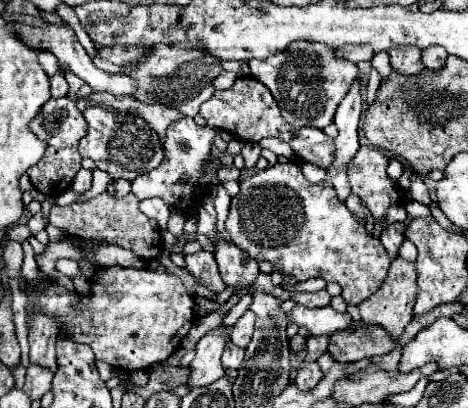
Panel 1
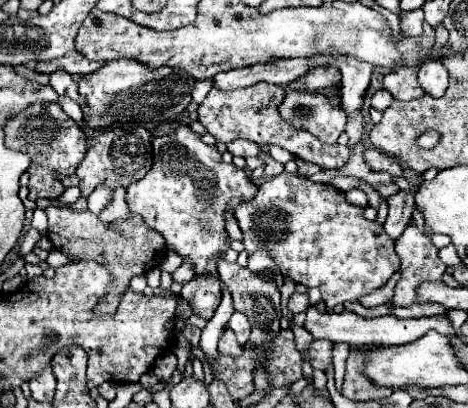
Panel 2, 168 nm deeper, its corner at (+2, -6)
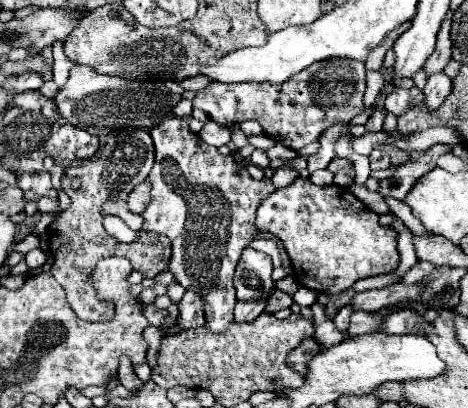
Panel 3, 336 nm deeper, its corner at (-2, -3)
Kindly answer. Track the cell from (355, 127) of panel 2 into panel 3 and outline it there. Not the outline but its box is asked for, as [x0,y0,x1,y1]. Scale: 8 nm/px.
[366,20,412,72]

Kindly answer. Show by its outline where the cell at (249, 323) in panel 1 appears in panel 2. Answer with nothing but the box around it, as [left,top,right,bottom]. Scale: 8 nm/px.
[228,311,250,345]

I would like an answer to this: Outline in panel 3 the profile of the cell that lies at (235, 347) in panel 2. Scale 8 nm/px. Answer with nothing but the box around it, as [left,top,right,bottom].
[142,116,274,332]

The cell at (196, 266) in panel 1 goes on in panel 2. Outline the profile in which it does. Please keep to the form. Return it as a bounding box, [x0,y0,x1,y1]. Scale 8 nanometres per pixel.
[180,275,220,319]

